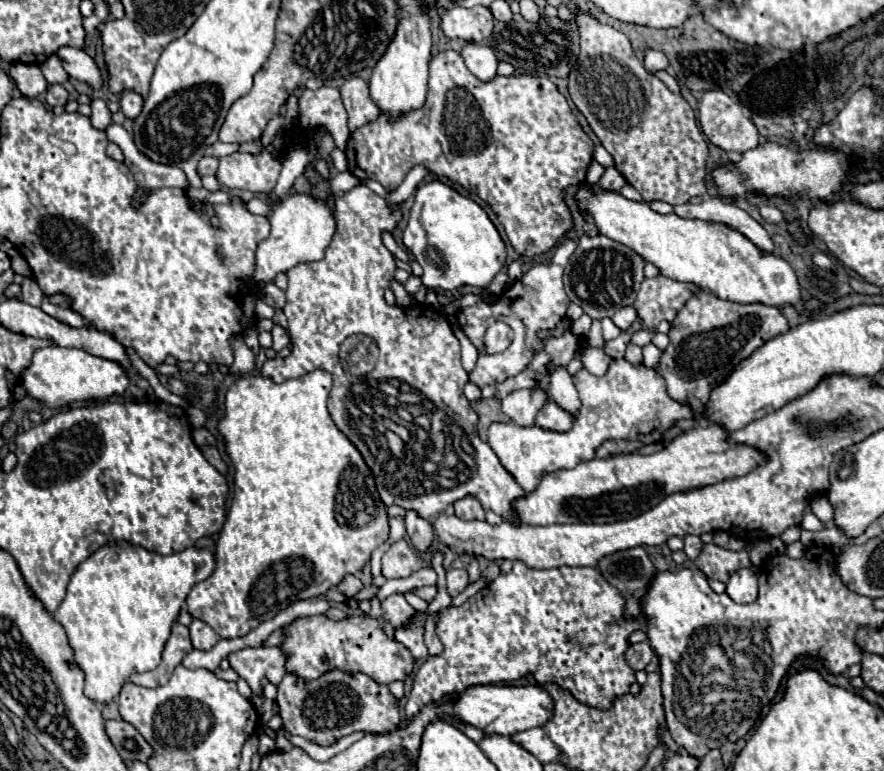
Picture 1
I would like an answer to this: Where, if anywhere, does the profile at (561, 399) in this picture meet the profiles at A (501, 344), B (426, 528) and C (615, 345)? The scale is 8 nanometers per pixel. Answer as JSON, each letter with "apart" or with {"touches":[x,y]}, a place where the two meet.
{"A":"apart","B":"apart","C":"apart"}

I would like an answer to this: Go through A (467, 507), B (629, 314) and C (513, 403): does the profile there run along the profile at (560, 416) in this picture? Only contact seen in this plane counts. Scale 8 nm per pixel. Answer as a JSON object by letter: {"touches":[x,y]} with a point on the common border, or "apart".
{"A":"apart","B":"apart","C":{"touches":[540,409]}}

